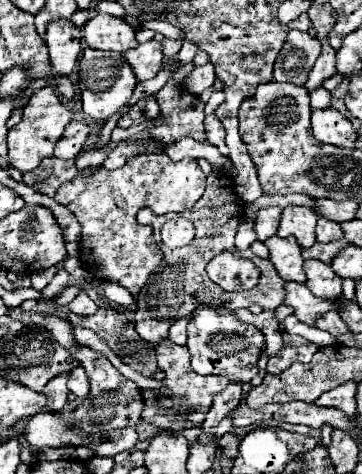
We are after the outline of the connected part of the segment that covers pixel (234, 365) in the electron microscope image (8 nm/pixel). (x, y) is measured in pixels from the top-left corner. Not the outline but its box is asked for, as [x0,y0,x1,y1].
[187,308,265,382]

